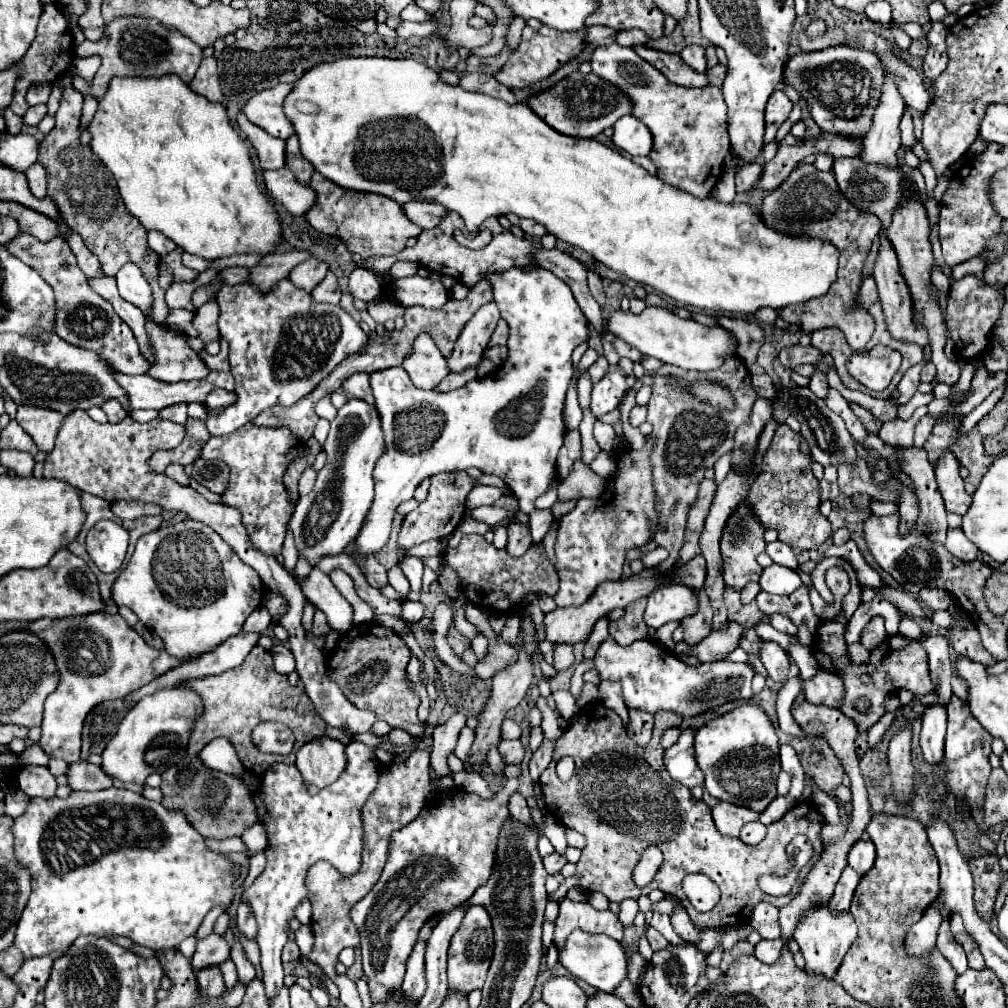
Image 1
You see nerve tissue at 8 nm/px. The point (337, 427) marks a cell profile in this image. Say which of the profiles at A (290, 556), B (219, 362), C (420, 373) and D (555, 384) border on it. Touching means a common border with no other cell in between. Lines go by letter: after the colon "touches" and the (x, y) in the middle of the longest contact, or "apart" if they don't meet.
A: touches (293, 541)
B: apart
C: apart
D: touches (373, 470)

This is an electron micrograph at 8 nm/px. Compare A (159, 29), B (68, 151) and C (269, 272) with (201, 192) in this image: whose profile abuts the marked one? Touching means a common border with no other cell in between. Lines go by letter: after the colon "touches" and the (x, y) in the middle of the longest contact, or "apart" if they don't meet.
A: touches (144, 78)
B: touches (117, 188)
C: touches (268, 253)

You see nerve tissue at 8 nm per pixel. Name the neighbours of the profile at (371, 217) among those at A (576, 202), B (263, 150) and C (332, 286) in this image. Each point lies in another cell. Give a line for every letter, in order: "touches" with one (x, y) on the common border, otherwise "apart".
A: touches (357, 189)
B: apart
C: apart

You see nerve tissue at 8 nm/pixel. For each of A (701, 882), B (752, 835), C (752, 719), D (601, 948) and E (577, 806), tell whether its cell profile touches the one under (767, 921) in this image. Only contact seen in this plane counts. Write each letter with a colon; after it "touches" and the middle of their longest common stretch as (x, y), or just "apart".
A: apart
B: apart
C: apart
D: apart
E: touches (754, 907)

